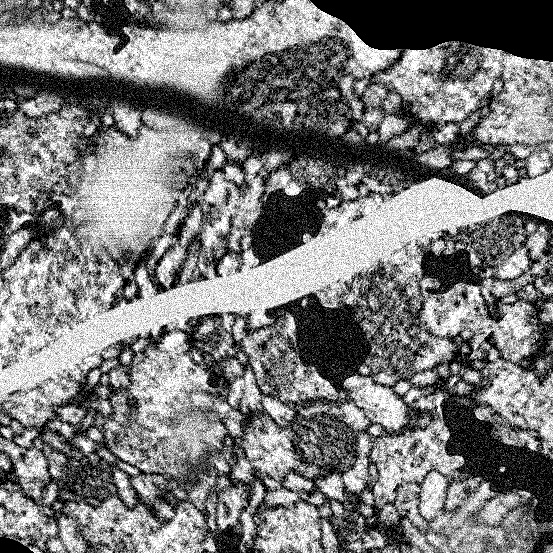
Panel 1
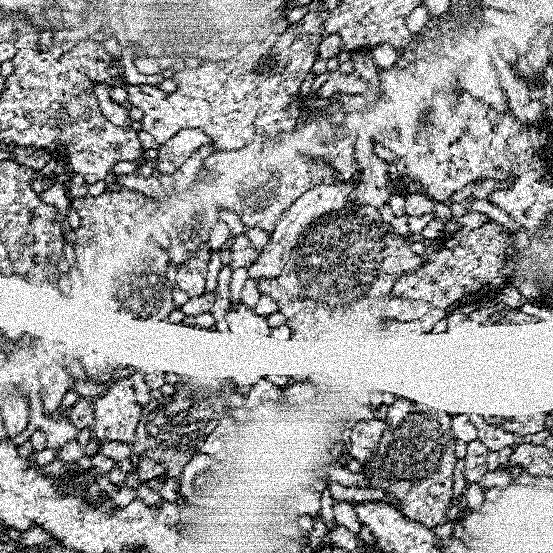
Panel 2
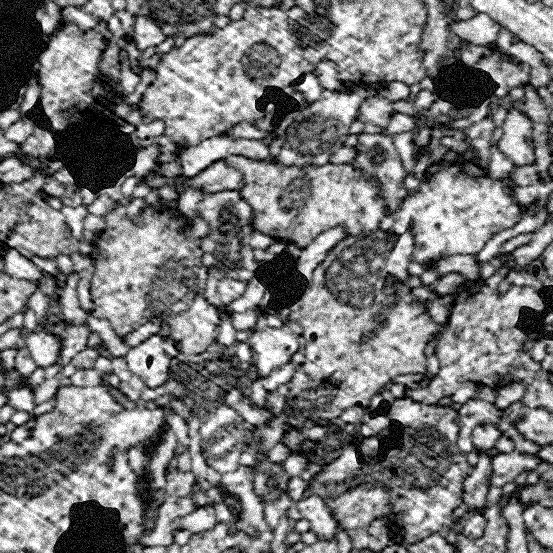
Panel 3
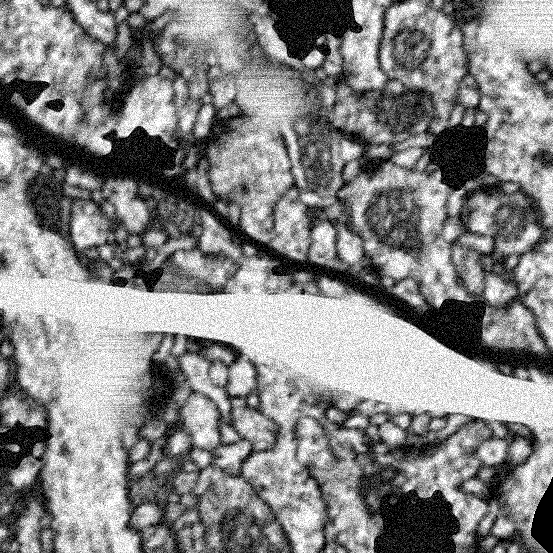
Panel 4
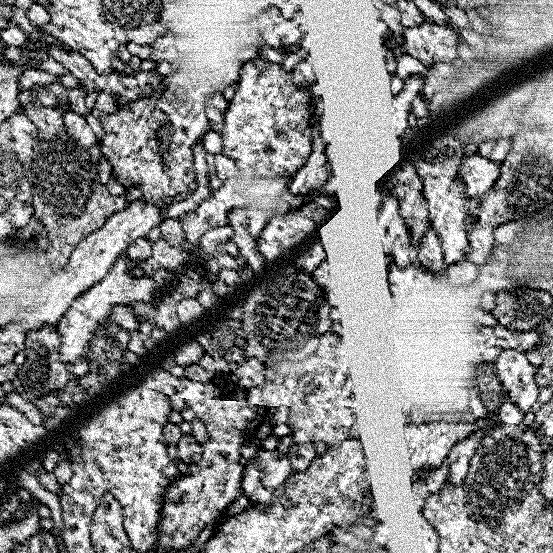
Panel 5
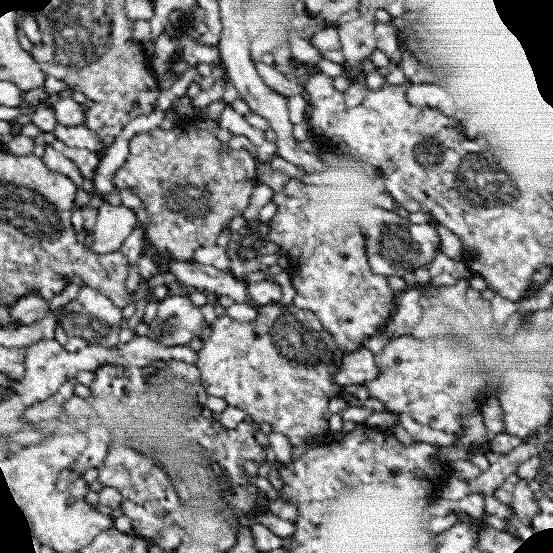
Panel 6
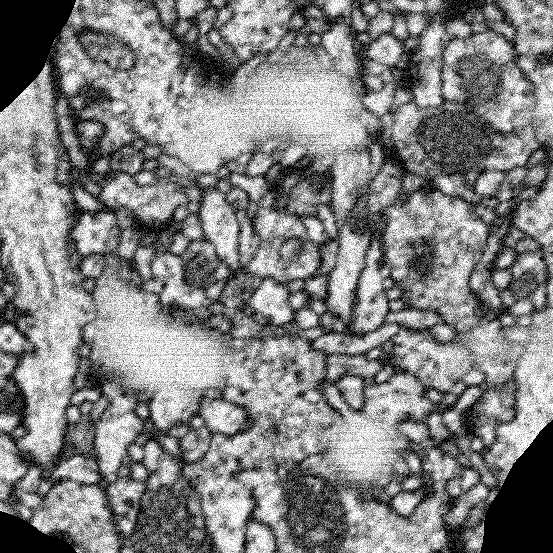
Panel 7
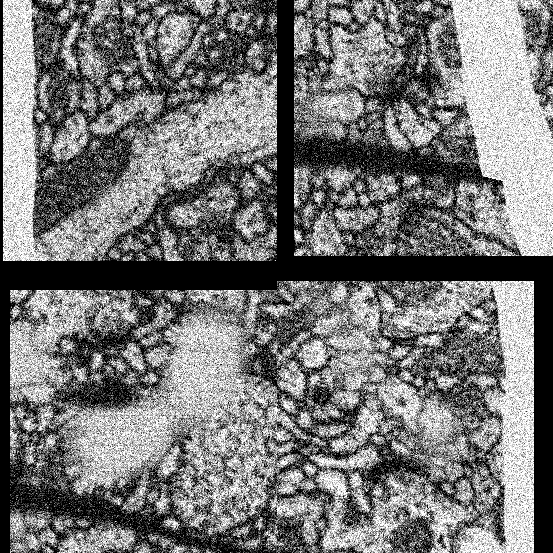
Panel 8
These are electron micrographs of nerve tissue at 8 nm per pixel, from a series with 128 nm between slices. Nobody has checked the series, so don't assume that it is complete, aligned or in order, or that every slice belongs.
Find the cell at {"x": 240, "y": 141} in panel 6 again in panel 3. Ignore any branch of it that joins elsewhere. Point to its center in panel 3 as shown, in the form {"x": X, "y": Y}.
{"x": 230, "y": 221}

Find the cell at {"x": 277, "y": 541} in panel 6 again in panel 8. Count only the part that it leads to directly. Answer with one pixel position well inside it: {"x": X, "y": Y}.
{"x": 313, "y": 355}

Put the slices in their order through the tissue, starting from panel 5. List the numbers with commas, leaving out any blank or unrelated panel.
5, 7, 4, 8, 1, 2, 3, 6

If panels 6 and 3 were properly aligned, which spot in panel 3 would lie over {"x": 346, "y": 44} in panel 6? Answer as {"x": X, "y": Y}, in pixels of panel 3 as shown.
{"x": 121, "y": 75}

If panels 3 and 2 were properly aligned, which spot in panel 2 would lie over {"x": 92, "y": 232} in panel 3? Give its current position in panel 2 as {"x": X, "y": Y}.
{"x": 76, "y": 220}

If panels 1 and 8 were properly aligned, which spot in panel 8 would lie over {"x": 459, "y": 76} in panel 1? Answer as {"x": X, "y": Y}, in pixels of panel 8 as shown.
{"x": 403, "y": 541}

